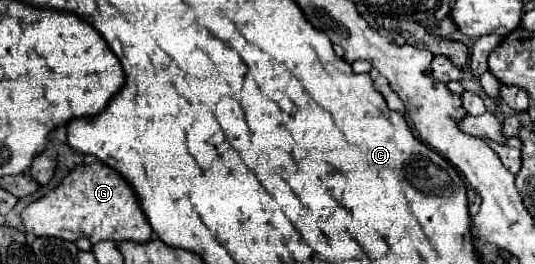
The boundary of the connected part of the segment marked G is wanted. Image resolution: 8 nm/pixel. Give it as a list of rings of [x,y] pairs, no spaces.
[[[96,161],[92,165],[74,167],[62,183],[48,191],[44,197],[36,199],[20,213],[22,225],[34,237],[56,237],[64,241],[76,241],[86,237],[90,243],[104,239],[110,241],[148,241],[152,239],[152,229],[144,217],[138,199],[130,185],[120,173],[108,165]]]

